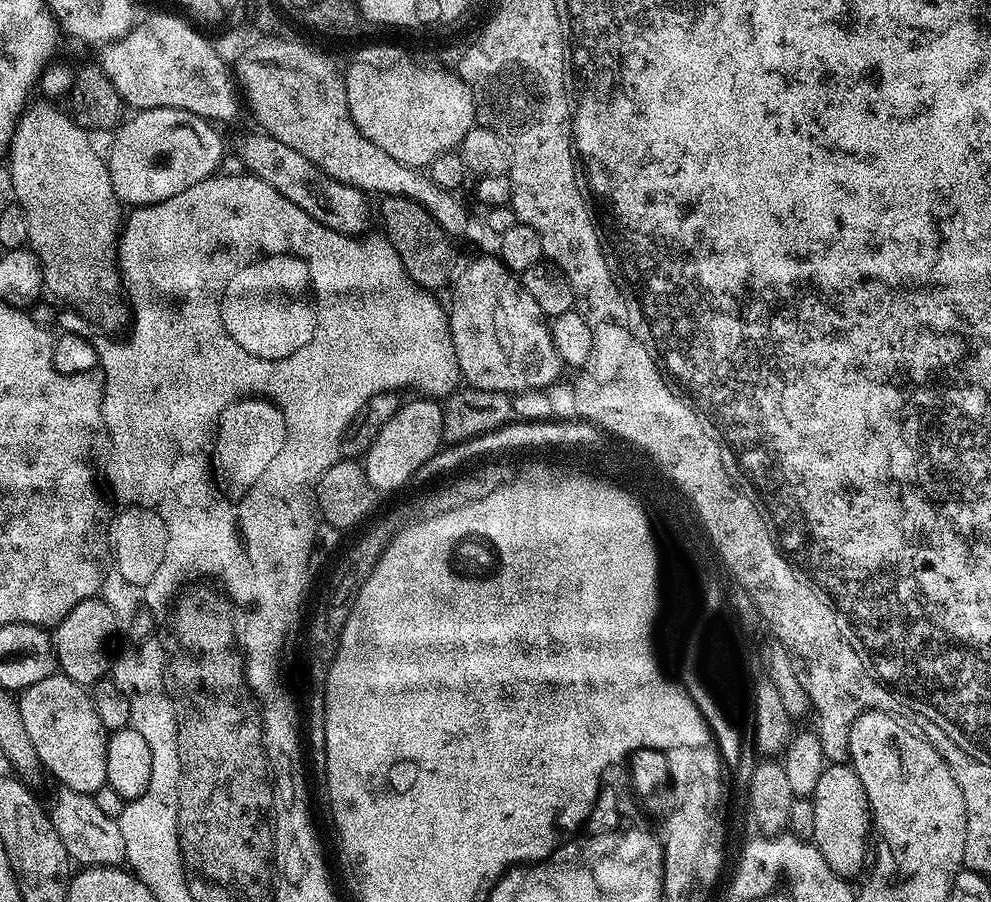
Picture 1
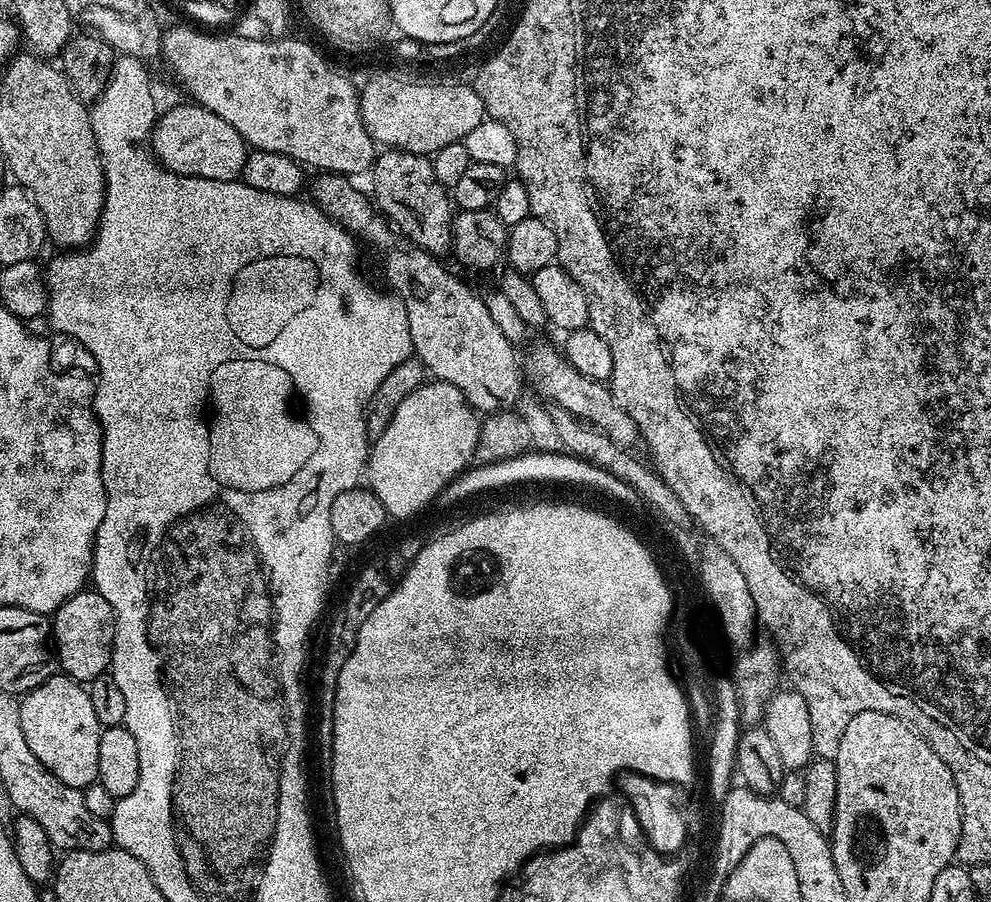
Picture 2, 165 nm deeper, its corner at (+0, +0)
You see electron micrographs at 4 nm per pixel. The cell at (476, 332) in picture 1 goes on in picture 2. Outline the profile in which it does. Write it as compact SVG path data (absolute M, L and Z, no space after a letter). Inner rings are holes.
M548 346L536 347L530 358L525 359L524 372L527 381L529 378L533 386L547 397L547 401L560 404L576 418L606 433L616 445L632 448L632 445L639 441L637 424L617 402L611 389L603 381L586 378L578 373L557 349L555 351Z

